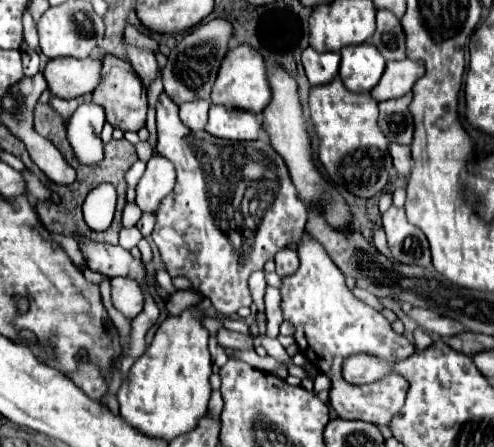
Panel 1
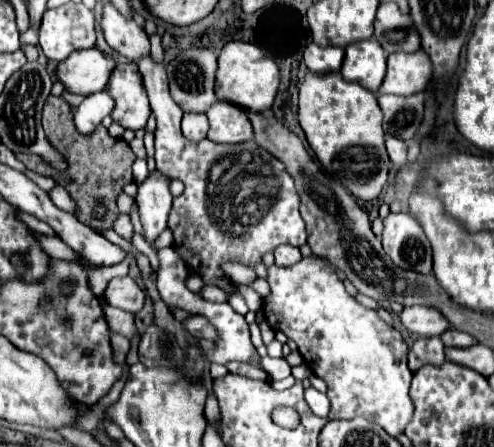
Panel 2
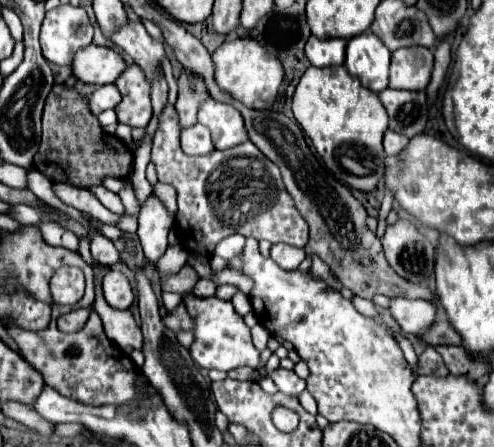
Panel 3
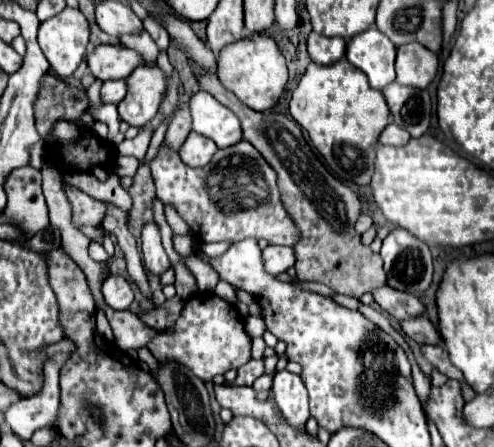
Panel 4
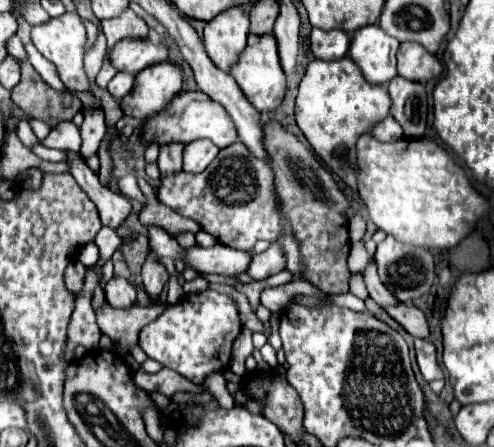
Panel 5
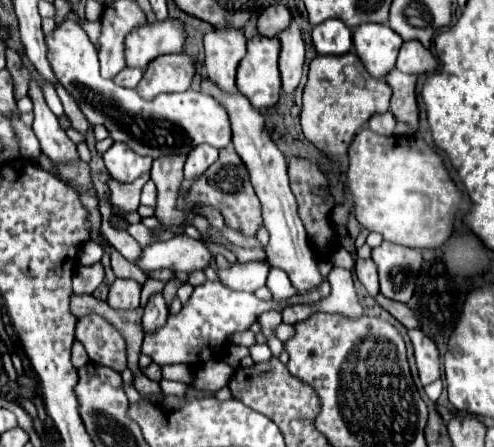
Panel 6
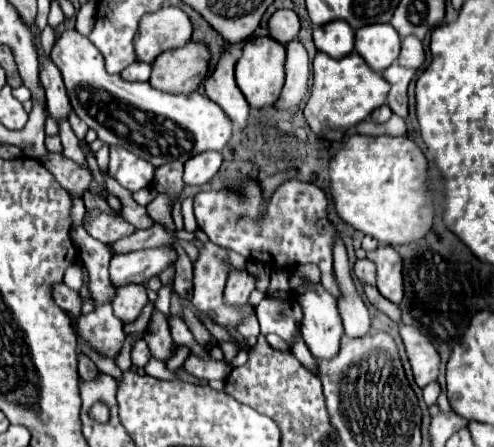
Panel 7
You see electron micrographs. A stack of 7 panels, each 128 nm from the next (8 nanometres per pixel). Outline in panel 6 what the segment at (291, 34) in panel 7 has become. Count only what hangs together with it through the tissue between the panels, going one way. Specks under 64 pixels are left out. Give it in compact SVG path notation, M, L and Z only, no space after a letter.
M270 4L260 16L258 16L258 32L262 36L278 36L290 22L290 10L284 4Z

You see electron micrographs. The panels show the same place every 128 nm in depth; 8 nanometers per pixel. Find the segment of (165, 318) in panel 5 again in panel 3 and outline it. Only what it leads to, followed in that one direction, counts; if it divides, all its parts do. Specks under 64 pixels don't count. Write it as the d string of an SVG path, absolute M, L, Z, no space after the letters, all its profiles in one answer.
M188 294L188 308L190 308L190 316L196 322L196 328L194 328L196 340L190 348L190 354L196 364L200 364L206 370L216 368L216 370L228 372L238 366L250 366L250 368L260 368L262 372L266 372L266 368L260 364L260 352L252 344L250 328L244 324L242 316L236 314L232 302L220 300L216 296L198 298L194 294Z

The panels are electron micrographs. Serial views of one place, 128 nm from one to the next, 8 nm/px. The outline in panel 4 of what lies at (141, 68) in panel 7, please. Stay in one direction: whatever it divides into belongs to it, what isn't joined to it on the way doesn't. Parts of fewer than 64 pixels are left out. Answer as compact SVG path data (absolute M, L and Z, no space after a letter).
M108 80L102 84L102 90L100 90L102 104L118 104L124 96L126 96L124 80Z

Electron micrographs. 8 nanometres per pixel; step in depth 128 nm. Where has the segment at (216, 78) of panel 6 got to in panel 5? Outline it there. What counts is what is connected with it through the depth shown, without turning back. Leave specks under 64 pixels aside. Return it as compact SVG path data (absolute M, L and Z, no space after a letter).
M230 8L212 18L204 28L204 46L214 64L228 72L246 46L248 16L244 8Z

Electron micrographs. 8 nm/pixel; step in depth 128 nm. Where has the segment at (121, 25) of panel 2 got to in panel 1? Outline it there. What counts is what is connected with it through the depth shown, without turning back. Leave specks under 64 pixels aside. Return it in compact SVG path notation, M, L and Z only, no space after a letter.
M126 44L126 50L128 50L128 56L130 56L130 64L138 72L142 82L152 84L158 78L158 62L156 62L154 54L148 52L148 50L134 48L130 44Z

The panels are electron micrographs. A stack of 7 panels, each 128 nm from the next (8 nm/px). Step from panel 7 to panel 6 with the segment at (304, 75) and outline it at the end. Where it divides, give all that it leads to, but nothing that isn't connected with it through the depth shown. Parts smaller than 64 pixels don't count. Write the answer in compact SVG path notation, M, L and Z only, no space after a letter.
M292 20L290 26L280 32L280 76L282 76L282 88L286 94L292 94L302 78L302 66L304 66L304 40L300 36L300 30L296 22Z

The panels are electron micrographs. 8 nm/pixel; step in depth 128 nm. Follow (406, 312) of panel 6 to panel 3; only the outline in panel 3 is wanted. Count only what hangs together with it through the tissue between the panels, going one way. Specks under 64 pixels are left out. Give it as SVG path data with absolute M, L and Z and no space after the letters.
M440 316L438 322L426 330L424 336L420 336L426 340L426 344L438 346L438 344L460 344L460 336L456 336L456 330L452 328L452 324L448 324L446 316Z

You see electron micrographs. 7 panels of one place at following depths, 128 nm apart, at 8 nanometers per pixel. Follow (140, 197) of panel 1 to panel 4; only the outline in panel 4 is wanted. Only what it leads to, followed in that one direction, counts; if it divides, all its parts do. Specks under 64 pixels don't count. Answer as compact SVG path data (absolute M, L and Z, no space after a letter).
M148 222L142 228L142 258L146 270L156 276L160 276L164 270L170 268L168 256L160 242L160 228L156 222Z

